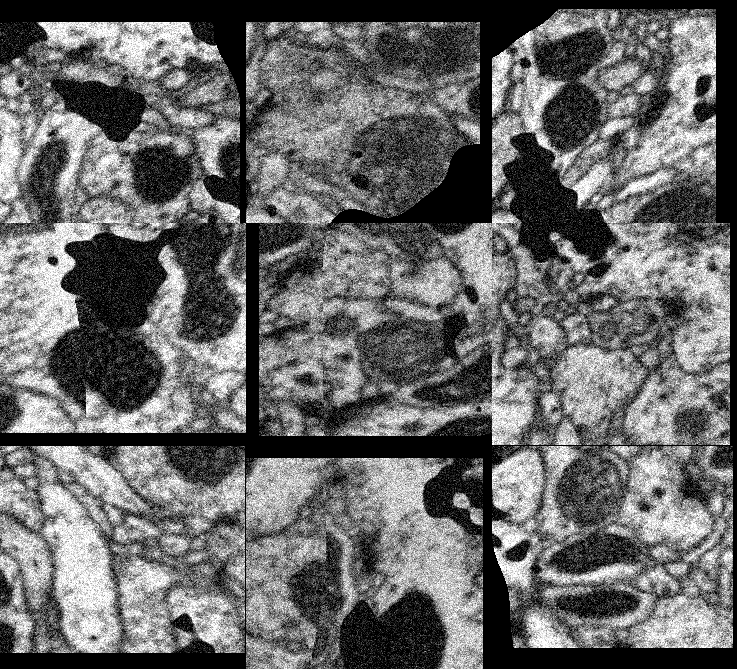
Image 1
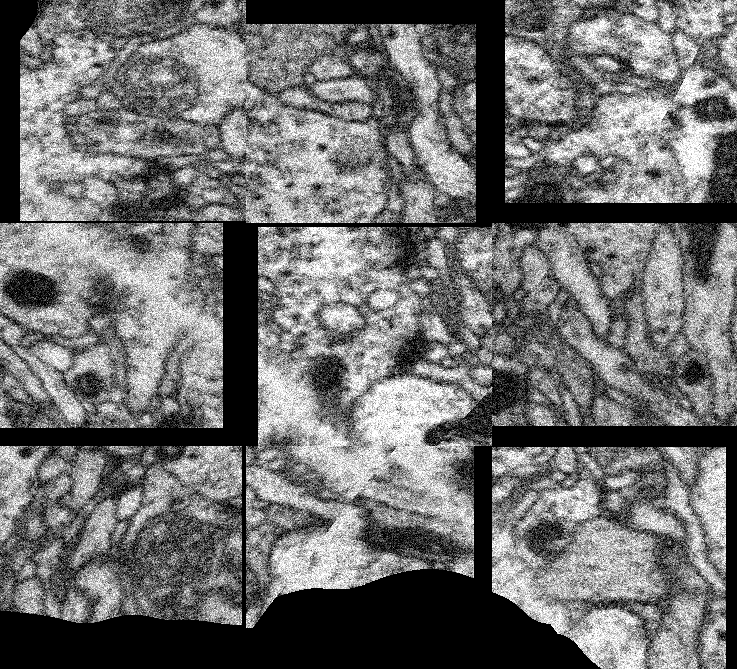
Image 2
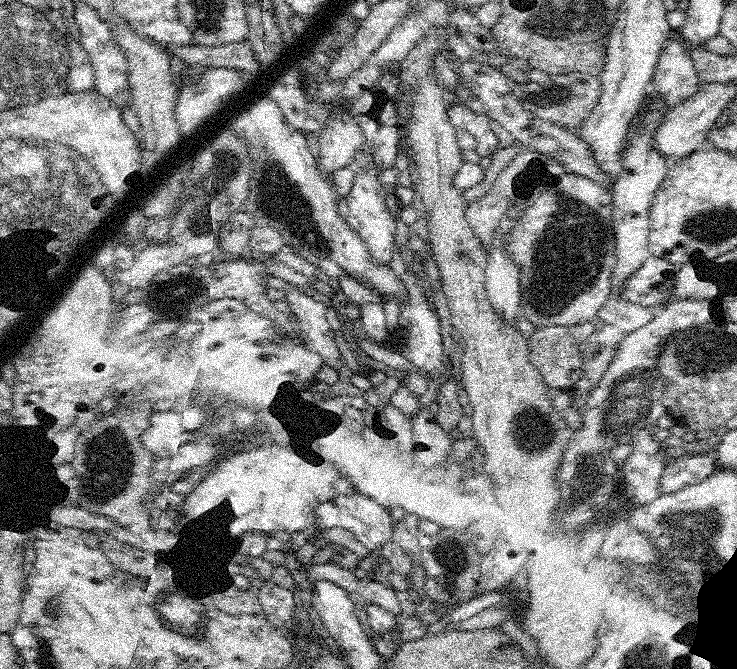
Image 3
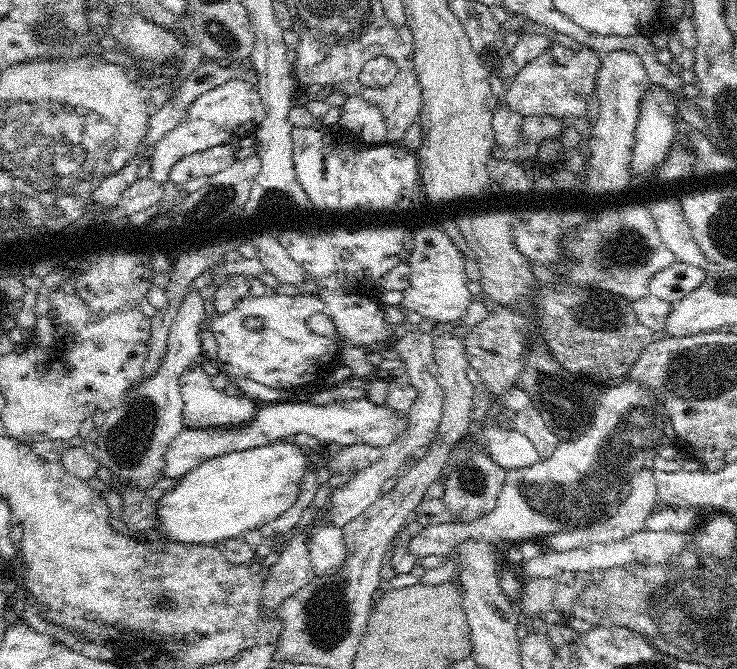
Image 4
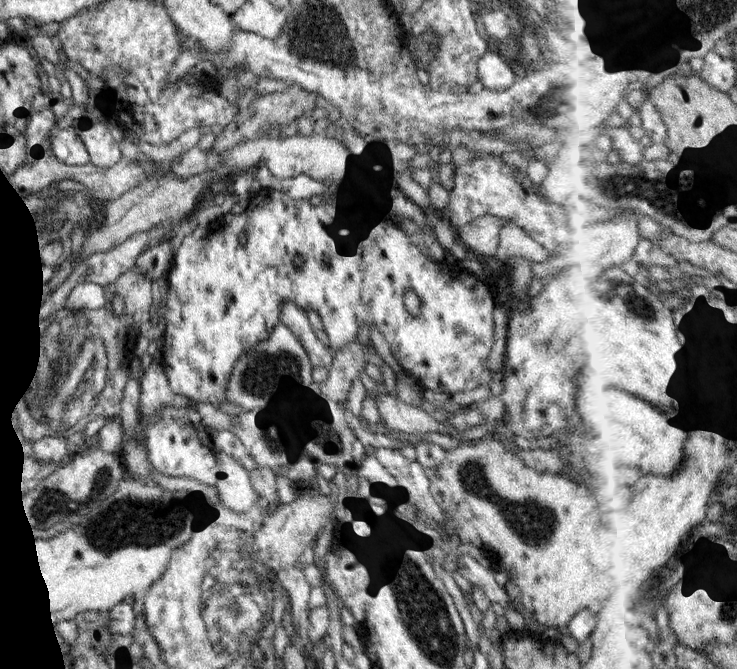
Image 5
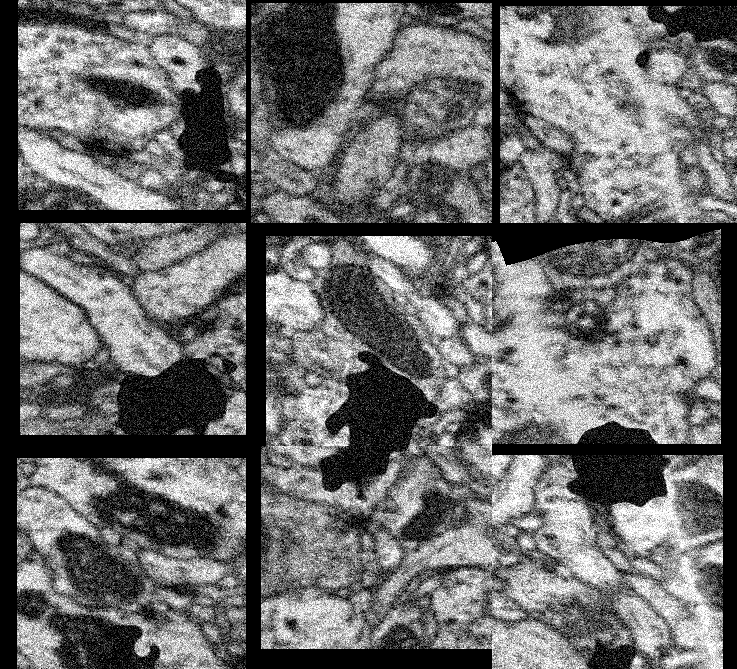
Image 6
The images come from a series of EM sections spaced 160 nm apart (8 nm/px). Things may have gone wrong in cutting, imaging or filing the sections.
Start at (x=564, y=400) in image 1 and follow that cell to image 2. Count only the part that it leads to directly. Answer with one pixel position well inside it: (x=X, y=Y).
(x=201, y=74)

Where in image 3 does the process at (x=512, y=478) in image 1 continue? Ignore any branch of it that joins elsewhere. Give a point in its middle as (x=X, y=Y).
(x=706, y=207)

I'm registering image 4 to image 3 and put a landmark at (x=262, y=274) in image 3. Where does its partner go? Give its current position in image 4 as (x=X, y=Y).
(x=269, y=255)

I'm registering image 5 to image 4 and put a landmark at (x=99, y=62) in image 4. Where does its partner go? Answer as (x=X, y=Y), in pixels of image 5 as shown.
(x=156, y=572)

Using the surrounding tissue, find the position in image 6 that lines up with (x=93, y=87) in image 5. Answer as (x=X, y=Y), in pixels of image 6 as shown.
(x=55, y=18)

